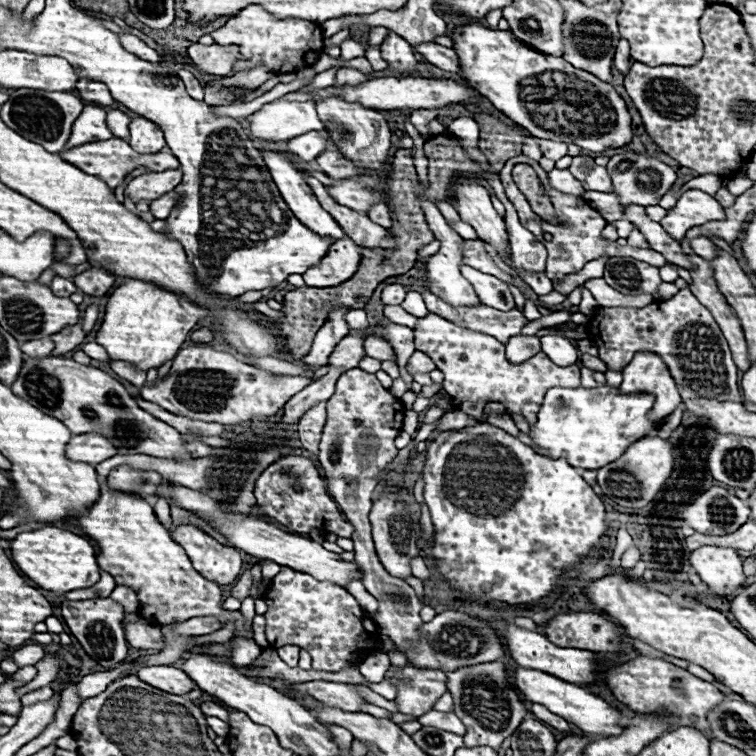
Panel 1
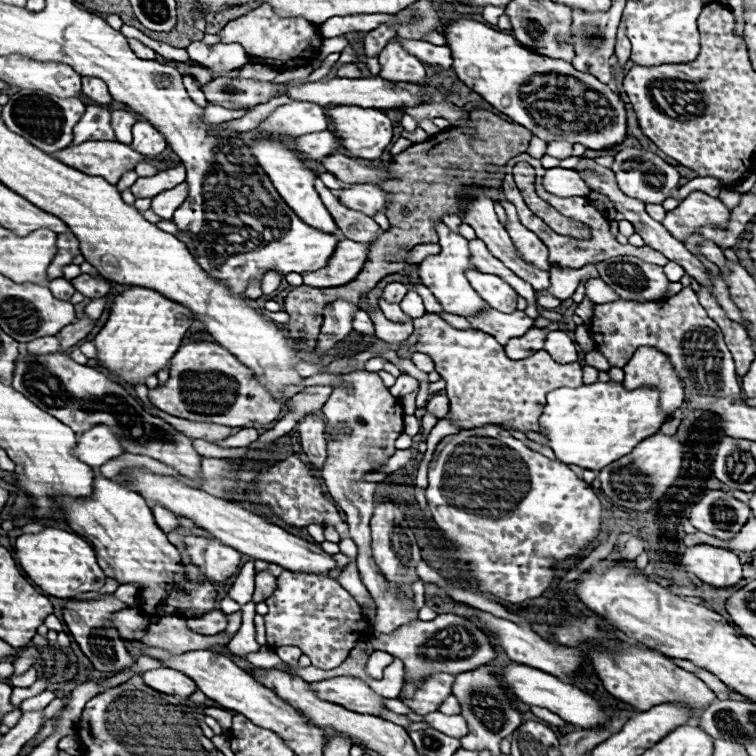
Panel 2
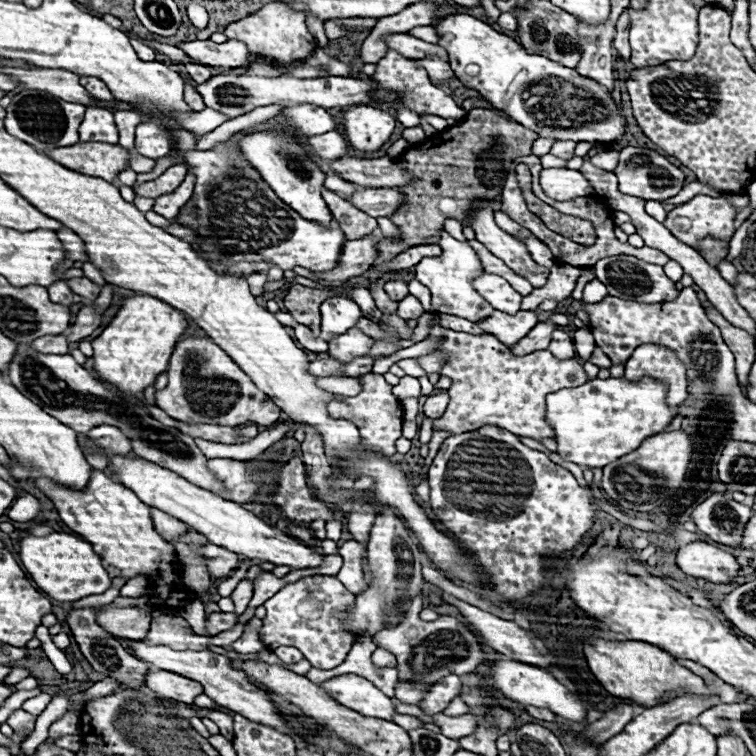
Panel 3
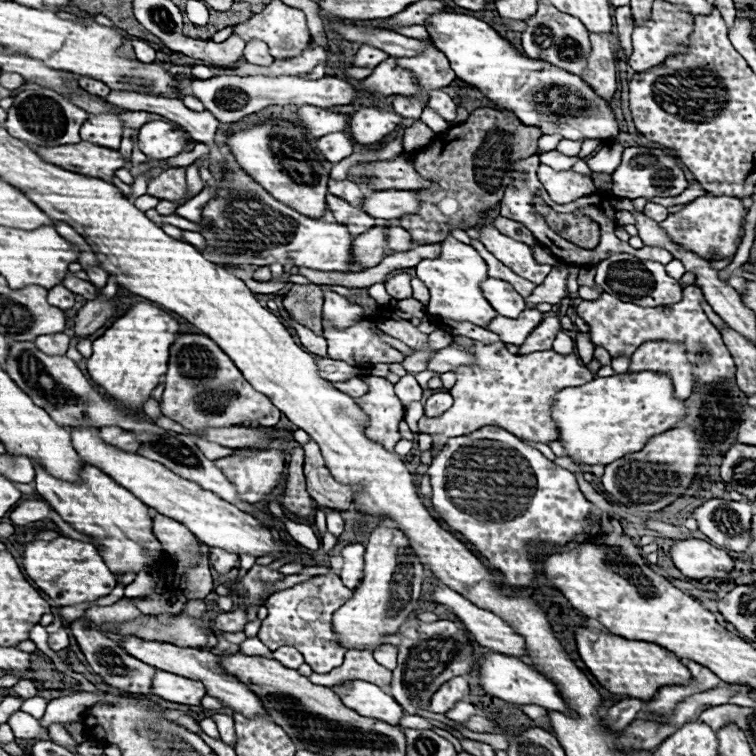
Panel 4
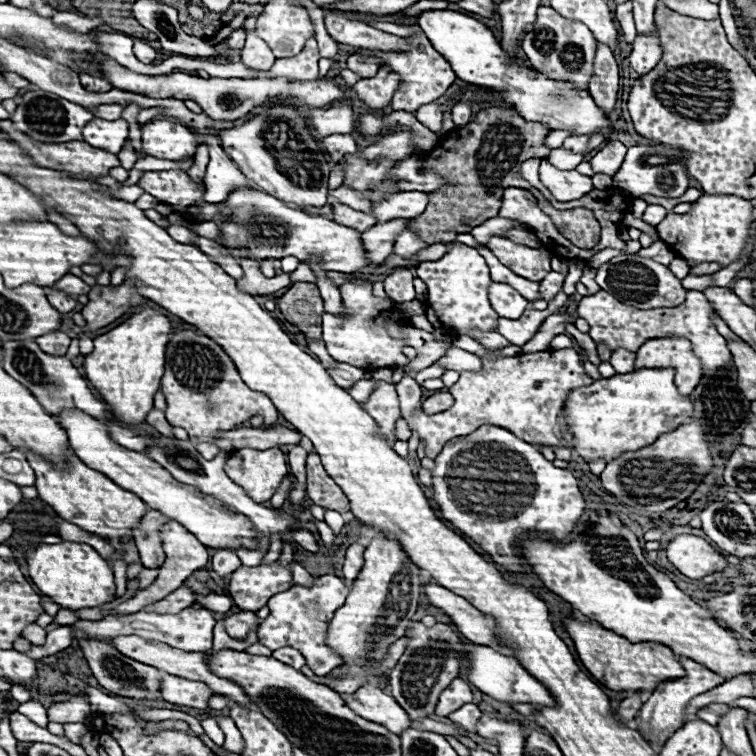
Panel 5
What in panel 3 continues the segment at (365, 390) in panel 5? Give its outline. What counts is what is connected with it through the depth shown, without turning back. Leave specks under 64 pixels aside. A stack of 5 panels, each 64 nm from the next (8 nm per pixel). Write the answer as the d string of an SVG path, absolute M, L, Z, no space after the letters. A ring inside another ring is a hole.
M326 376L326 378L318 378L316 384L324 386L324 390L332 394L342 394L342 396L354 396L360 392L358 380L348 376Z

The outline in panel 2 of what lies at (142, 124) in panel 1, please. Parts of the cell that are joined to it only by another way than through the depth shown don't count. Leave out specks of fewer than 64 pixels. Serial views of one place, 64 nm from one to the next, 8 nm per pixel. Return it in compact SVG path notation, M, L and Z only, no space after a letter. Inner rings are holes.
M140 120L132 126L132 150L144 154L144 156L158 156L164 152L164 148L168 146L164 136L146 120Z

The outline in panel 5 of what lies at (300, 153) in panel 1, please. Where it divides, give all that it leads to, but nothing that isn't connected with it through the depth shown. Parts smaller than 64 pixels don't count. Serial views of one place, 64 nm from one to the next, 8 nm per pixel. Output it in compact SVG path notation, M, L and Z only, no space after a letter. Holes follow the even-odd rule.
M332 134L332 136L326 136L322 140L322 148L334 162L340 162L340 158L344 154L354 154L356 152L356 142L348 134Z

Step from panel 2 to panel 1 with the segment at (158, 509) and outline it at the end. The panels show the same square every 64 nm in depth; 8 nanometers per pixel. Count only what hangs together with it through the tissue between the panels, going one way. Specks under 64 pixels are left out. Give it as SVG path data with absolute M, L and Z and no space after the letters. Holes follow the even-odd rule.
M158 498L158 500L154 502L154 512L156 512L156 516L160 518L160 522L162 522L166 528L170 528L170 526L172 526L170 506L168 506L168 500L166 500L166 498Z

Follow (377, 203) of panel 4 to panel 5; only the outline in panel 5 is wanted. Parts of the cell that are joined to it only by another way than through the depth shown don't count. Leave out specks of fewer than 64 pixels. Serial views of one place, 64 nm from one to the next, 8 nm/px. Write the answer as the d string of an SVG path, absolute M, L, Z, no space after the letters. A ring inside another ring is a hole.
M396 192L386 196L384 200L376 202L372 206L372 214L382 220L392 220L392 218L416 218L424 212L428 204L428 196L420 192Z

